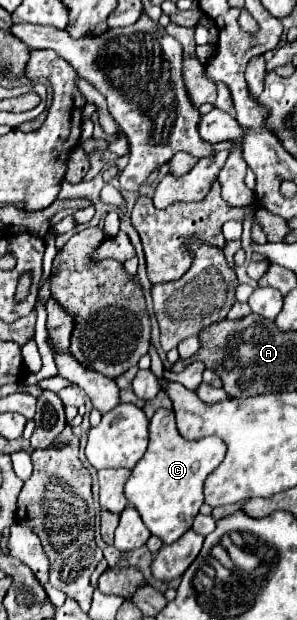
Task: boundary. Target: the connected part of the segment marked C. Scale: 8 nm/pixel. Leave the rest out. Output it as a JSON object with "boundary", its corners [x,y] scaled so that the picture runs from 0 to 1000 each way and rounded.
{"boundary":[[[535,658],[502,677],[502,723],[488,735],[441,758],[421,777],[421,800],[475,829],[508,861],[535,865],[549,877],[603,871],[650,845],[684,813],[690,771],[751,745],[764,719],[731,703],[697,703],[657,713],[623,710],[589,690],[576,661]]]}

